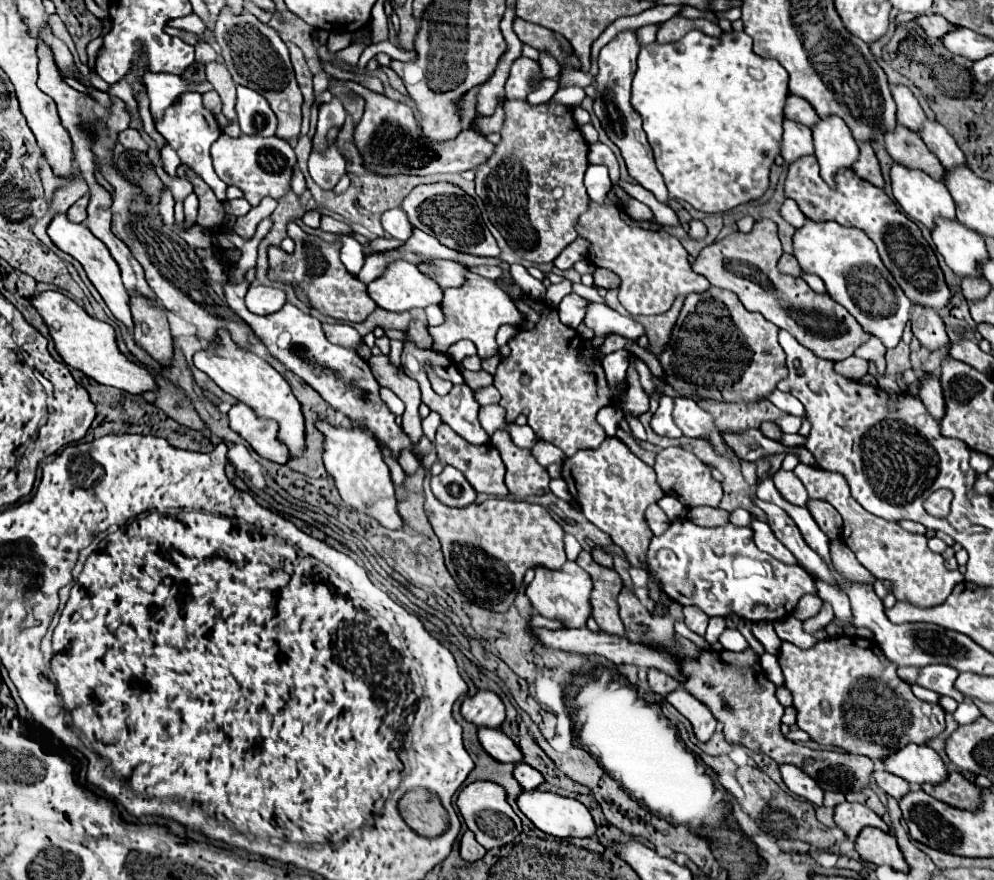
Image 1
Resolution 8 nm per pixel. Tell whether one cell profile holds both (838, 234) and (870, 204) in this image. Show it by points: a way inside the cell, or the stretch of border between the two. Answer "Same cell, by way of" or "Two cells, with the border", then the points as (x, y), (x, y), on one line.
Two cells, with the border (804, 218), (818, 221), (836, 221), (836, 223), (846, 227), (854, 226), (864, 230), (876, 244), (884, 265), (900, 286)

